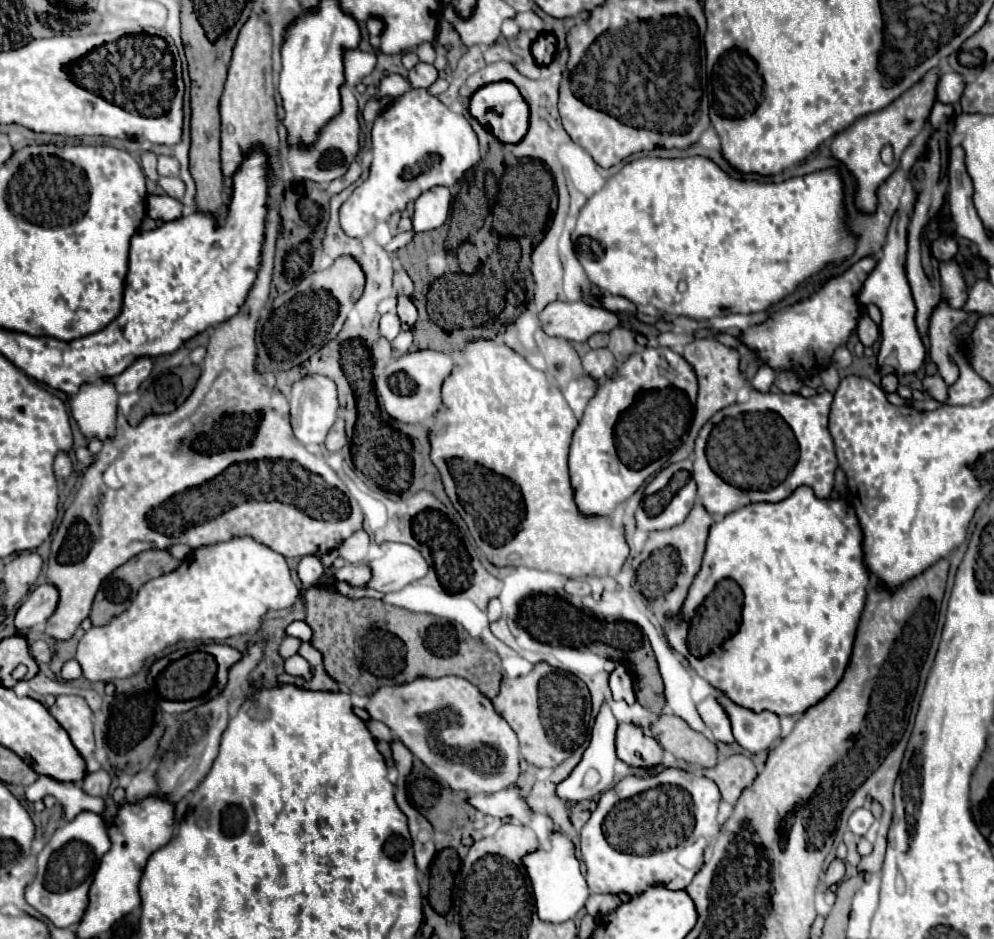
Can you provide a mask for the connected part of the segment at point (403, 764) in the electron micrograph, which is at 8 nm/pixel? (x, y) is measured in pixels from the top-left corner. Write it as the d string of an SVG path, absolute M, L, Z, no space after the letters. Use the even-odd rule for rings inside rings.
M395 741L393 745L391 745L391 749L393 749L393 759L395 759L395 765L397 765L397 769L399 769L399 777L401 779L405 779L409 773L411 773L411 753L409 753L409 749L405 749L405 745L401 745L399 741Z

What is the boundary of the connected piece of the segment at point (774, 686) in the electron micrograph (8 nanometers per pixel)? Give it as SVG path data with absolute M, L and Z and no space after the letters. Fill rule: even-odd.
M807 485L797 487L779 503L751 503L725 515L725 519L715 523L709 531L701 571L681 609L683 619L665 619L663 623L667 627L669 645L689 659L695 673L707 679L715 689L721 689L737 705L751 711L773 711L777 715L803 713L837 685L849 661L857 617L865 605L865 587L869 583L869 573L863 565L861 537L863 533L857 525L855 509L849 507L849 503L843 499L819 499ZM699 605L699 619L693 619ZM697 647L713 649L707 653Z

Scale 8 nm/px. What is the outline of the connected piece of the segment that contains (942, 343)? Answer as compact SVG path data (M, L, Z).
M945 301L935 309L931 317L929 327L929 339L931 339L931 359L939 369L939 375L947 385L953 385L959 379L959 365L953 359L953 351L957 351L957 337L955 329L967 321L967 313L959 313L957 309L951 309Z

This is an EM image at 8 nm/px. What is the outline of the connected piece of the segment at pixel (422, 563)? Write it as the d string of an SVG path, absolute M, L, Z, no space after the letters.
M381 543L383 557L369 561L371 579L367 585L381 593L399 591L405 585L425 577L429 565L417 549L405 543Z

